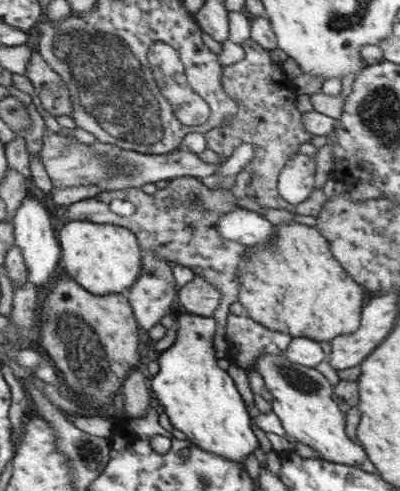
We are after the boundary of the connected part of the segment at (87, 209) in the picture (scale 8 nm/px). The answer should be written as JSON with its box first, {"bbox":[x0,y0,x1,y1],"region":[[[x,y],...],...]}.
{"bbox":[57,176,250,358],"region":[[[181,176],[163,184],[156,193],[149,196],[136,188],[119,189],[111,192],[100,192],[94,198],[86,198],[74,202],[71,206],[57,209],[68,215],[70,221],[90,221],[95,223],[114,223],[128,227],[138,236],[142,251],[151,251],[160,260],[166,260],[180,266],[188,266],[194,274],[202,276],[210,284],[214,284],[222,299],[214,312],[216,318],[215,347],[220,358],[228,354],[226,344],[226,321],[233,302],[239,300],[240,268],[244,265],[250,248],[243,243],[225,240],[219,230],[219,220],[227,213],[242,207],[234,194],[229,196],[225,190],[210,190],[202,184],[198,177]]]}

